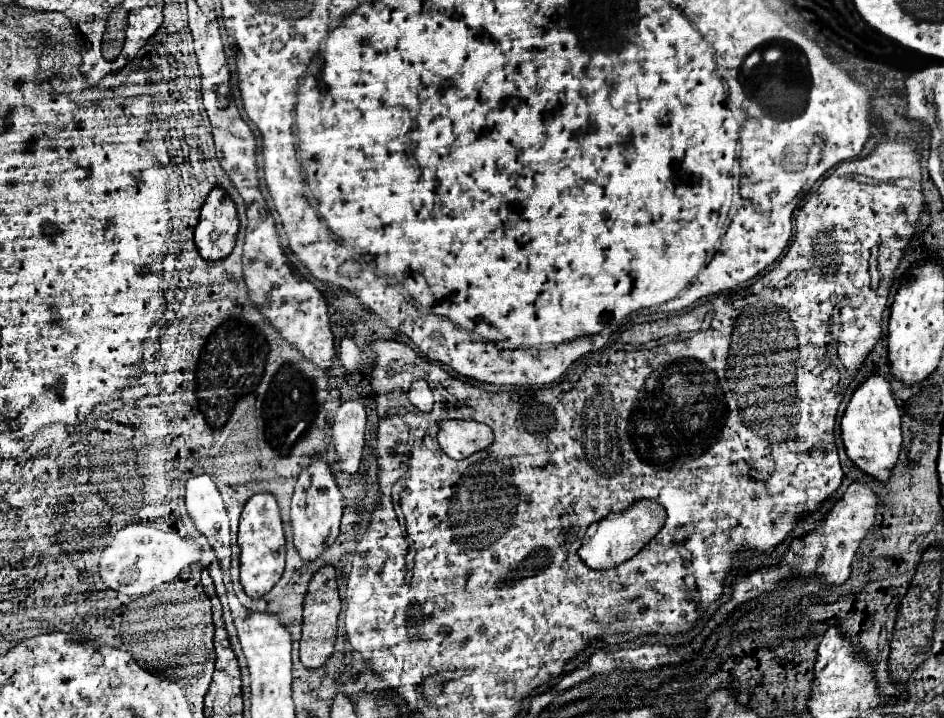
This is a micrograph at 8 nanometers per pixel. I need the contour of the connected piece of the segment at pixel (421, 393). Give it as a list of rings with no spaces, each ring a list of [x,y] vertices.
[[[416,379],[408,391],[408,397],[418,411],[430,411],[432,409],[432,389],[424,379]]]

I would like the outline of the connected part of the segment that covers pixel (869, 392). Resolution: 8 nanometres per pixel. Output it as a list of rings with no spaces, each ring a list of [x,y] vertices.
[[[872,371],[854,391],[846,413],[842,417],[842,439],[848,457],[854,461],[858,469],[864,473],[886,481],[892,467],[898,461],[898,453],[902,447],[902,433],[900,433],[900,411],[896,407],[890,381],[884,373]]]

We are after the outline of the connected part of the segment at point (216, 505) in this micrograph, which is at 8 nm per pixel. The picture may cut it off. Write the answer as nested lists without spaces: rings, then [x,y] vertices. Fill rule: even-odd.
[[[210,475],[188,479],[186,509],[198,531],[230,531],[228,511]]]

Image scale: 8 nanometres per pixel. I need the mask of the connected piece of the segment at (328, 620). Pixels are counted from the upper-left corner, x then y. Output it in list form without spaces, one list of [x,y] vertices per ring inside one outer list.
[[[324,565],[314,573],[308,585],[308,593],[304,597],[304,625],[300,639],[300,661],[304,663],[304,667],[320,667],[332,655],[338,613],[340,613],[340,597],[338,597],[336,573],[332,565]]]

